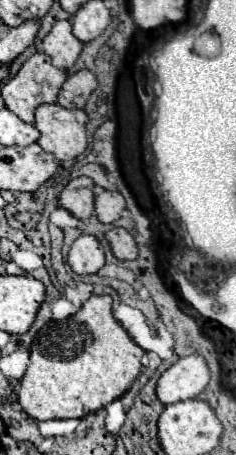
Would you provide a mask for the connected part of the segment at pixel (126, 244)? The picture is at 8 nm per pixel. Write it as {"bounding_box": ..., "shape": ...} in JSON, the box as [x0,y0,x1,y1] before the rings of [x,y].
{"bounding_box":[107,228,139,260],"shape":[[[111,228],[107,232],[107,240],[111,244],[111,250],[113,254],[119,258],[119,260],[135,260],[137,254],[139,254],[139,248],[137,248],[137,242],[135,238],[131,236],[131,232],[127,232],[125,228]]]}

